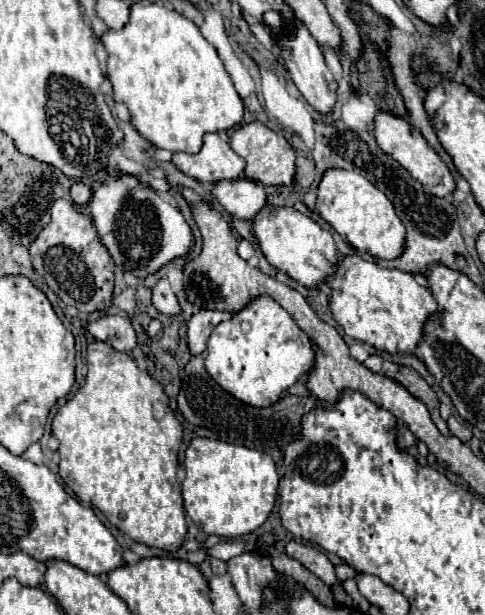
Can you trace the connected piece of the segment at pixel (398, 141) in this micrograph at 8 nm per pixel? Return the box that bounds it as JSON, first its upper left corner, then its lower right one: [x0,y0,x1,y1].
[373,110,455,198]

